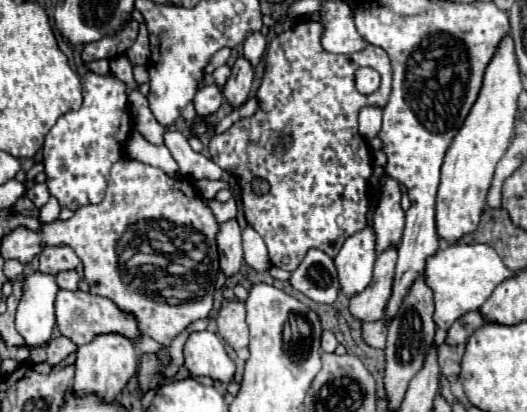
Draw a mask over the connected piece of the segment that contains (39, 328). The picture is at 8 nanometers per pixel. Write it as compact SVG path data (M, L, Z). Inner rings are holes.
M36 271L24 279L24 295L16 313L16 329L24 337L26 347L40 347L50 341L56 325L56 293L56 279L48 273Z

